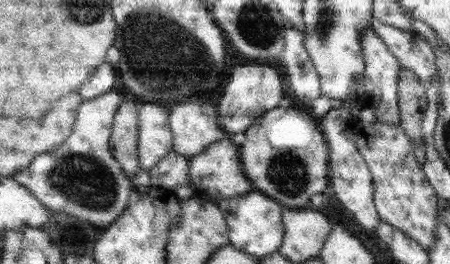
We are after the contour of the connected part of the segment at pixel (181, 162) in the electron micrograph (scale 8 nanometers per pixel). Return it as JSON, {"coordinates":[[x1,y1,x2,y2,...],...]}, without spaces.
{"coordinates":[[173,150,149,170,151,184,162,191,189,185,189,159]]}

